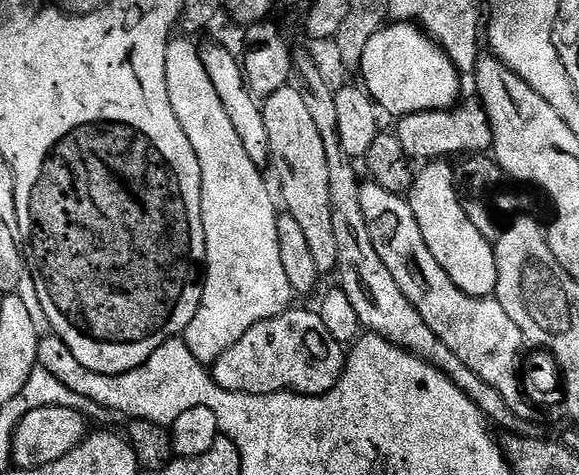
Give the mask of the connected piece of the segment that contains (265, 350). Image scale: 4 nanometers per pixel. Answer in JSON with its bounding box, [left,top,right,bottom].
[212,307,346,397]

